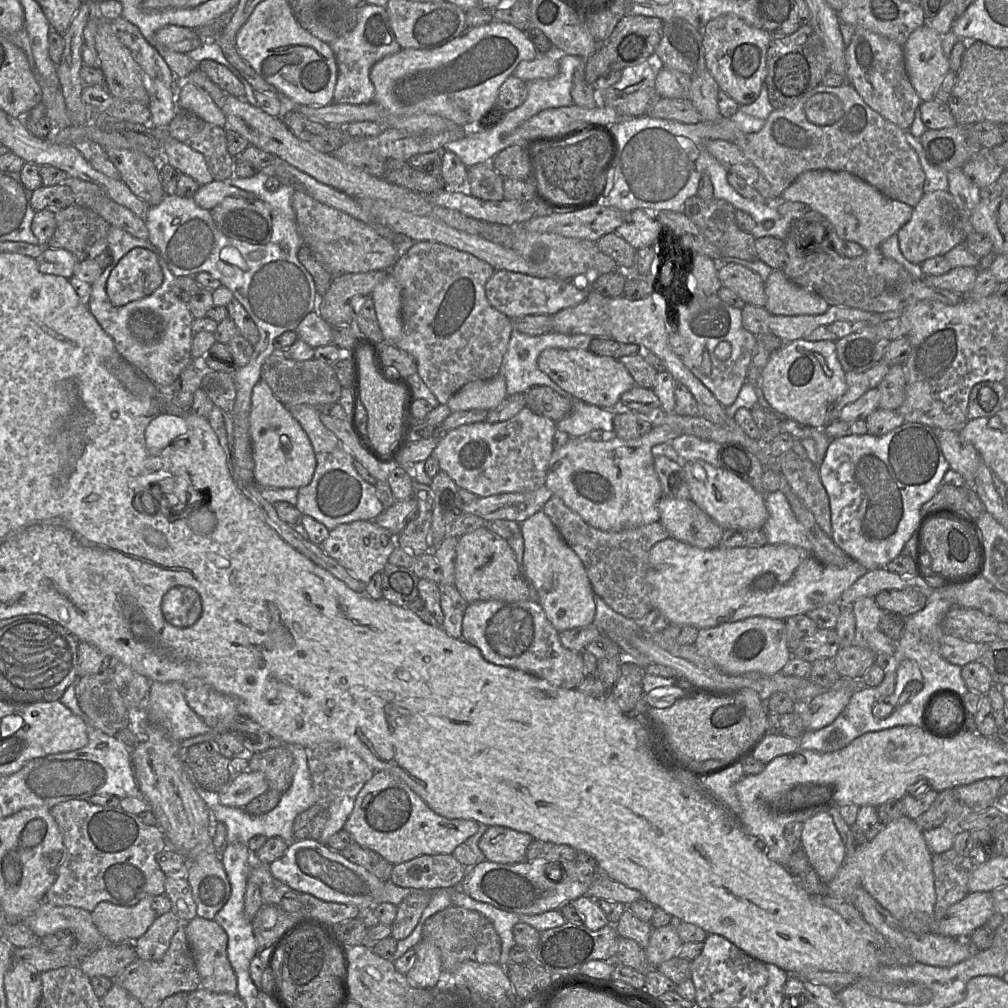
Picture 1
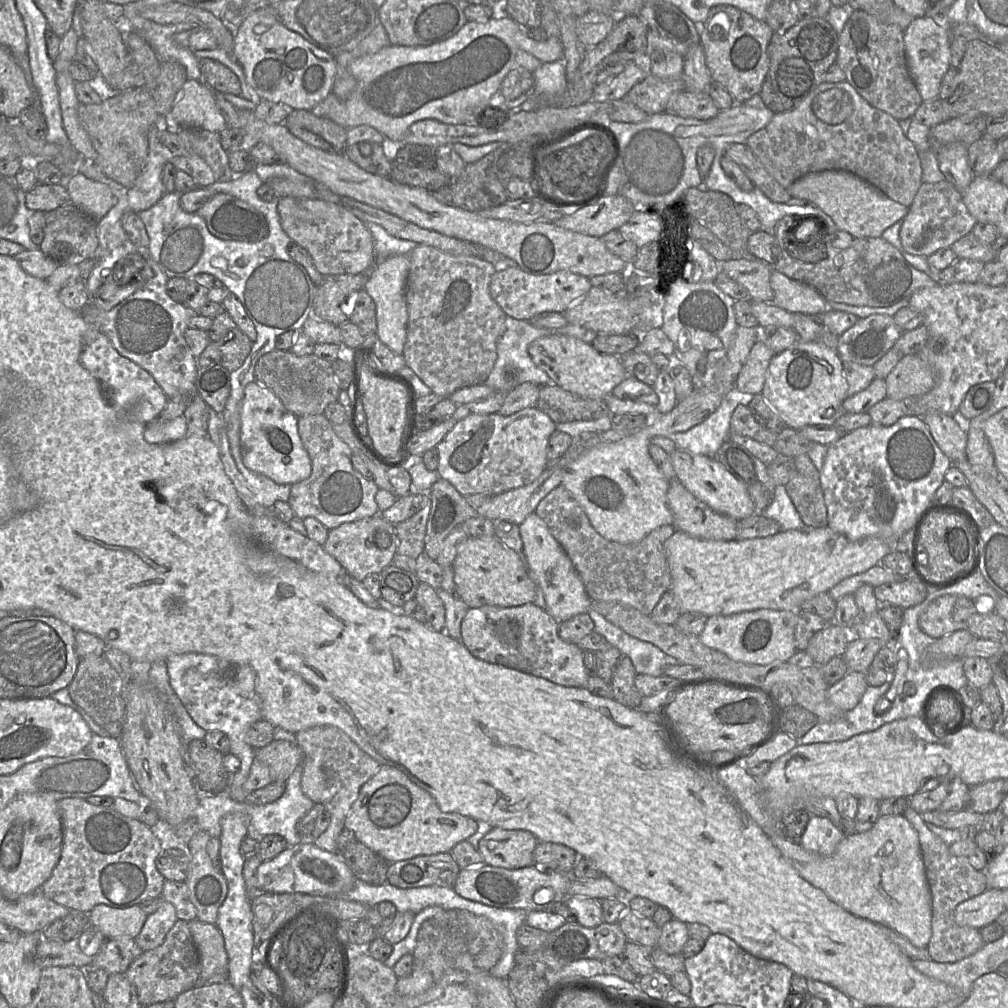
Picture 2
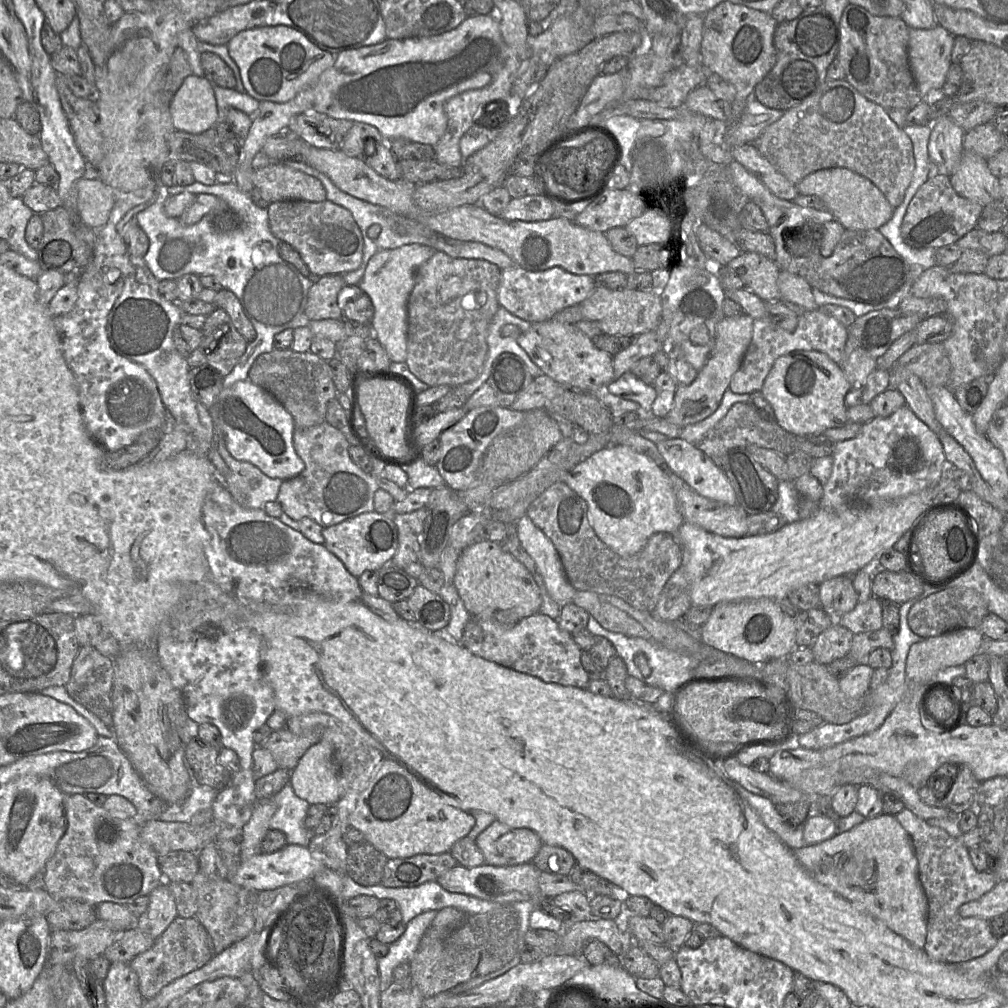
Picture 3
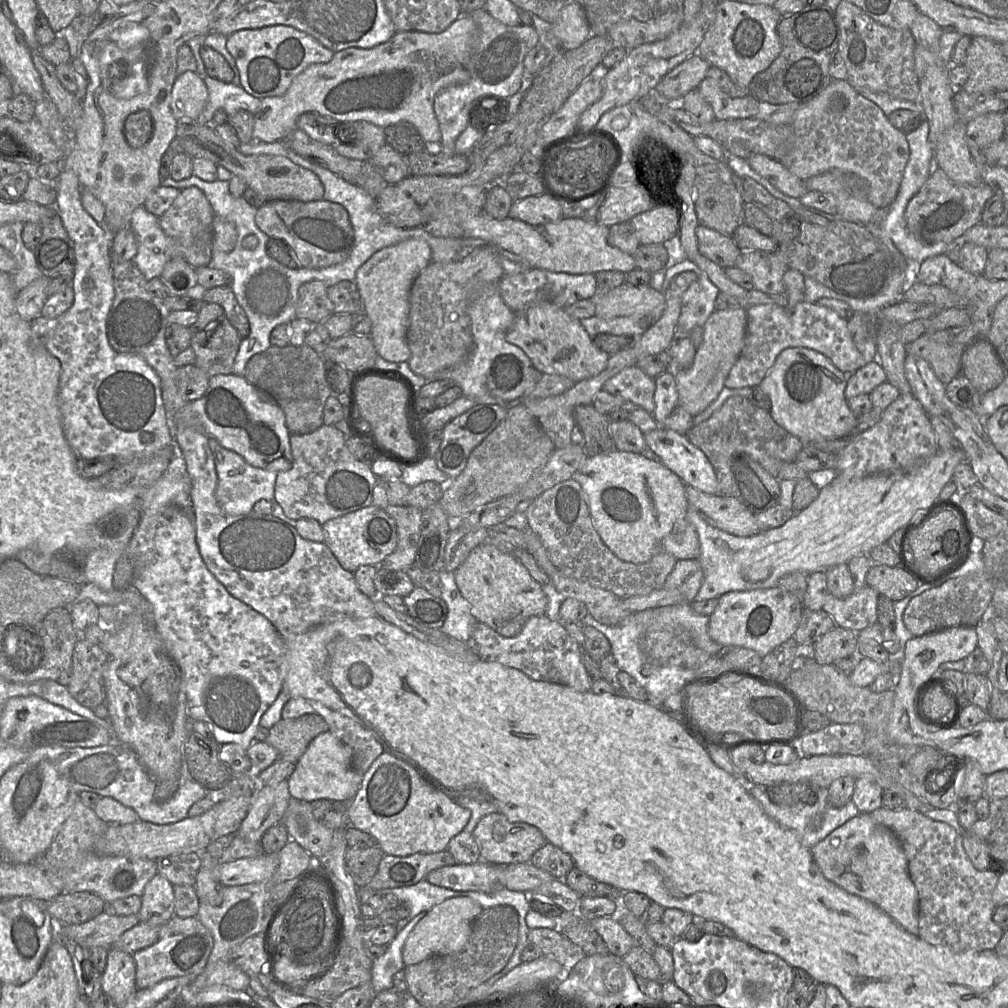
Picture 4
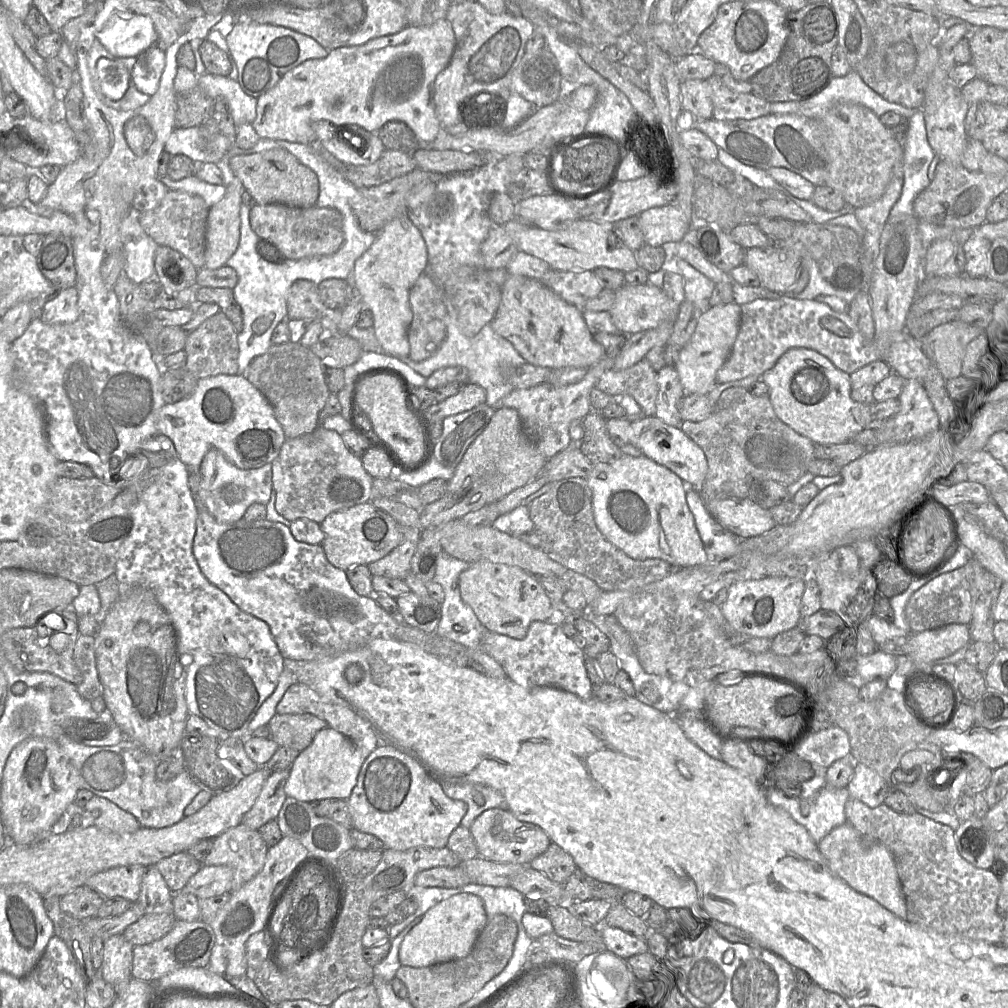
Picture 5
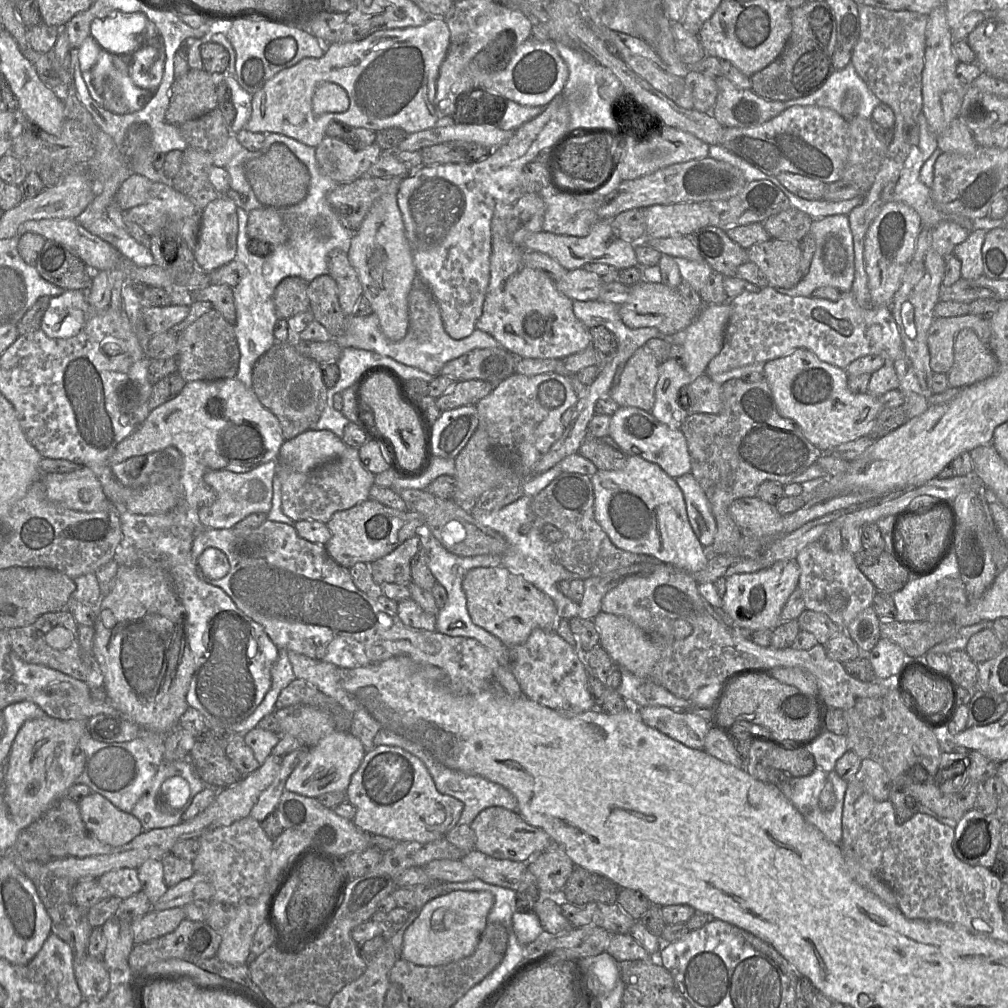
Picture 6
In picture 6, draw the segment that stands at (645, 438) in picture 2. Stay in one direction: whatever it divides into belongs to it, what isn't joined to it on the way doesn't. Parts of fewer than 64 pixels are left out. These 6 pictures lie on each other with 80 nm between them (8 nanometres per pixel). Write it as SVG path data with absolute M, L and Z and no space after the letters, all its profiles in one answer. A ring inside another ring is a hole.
M730 301L705 304L692 324L685 329L683 367L692 381L706 373L709 362L720 353L730 311ZM627 455L622 469L598 469L590 479L595 519L617 548L653 556L690 574L706 567L706 548L691 527L683 492L659 465L637 455Z

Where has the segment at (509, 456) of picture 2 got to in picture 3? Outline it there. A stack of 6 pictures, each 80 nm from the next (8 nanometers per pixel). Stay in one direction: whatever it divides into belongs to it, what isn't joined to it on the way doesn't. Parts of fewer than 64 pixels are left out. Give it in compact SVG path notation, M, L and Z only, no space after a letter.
M482 406L468 411L461 420L443 431L439 436L440 457L436 468L445 485L455 491L468 489L476 480L483 454L494 438L519 426L524 417L525 412L510 407Z

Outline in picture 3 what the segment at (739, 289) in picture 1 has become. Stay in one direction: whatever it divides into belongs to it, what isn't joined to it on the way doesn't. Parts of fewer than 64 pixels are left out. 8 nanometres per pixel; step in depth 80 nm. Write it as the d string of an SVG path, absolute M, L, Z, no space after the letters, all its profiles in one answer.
M743 251L726 266L764 302L780 299L777 278L781 270L775 260L758 253Z

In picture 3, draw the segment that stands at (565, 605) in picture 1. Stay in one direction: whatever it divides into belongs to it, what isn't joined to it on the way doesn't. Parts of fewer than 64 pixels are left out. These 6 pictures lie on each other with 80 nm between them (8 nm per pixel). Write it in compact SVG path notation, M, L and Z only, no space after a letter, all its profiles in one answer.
M526 515L515 524L519 540L534 560L550 597L561 607L573 603L576 589L568 581L559 553L552 541Z

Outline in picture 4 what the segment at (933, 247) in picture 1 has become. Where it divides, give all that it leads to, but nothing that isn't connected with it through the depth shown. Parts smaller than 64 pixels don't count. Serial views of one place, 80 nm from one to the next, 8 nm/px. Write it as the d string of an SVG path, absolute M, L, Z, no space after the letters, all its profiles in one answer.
M939 167L909 201L904 213L907 230L929 244L958 242L968 229L981 223L983 208L995 194L985 182L976 186L956 183Z

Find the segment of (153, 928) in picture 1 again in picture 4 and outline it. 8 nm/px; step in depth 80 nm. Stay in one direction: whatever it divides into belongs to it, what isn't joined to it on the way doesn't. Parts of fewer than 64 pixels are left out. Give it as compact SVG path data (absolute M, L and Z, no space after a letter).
M162 875L148 881L140 897L139 922L161 927L175 915L173 885Z

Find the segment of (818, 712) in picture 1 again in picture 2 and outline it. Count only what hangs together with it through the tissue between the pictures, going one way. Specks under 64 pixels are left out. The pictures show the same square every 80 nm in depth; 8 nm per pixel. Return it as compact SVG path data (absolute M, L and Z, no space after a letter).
M849 672L829 687L828 698L843 712L848 712L859 703L867 687L866 673Z

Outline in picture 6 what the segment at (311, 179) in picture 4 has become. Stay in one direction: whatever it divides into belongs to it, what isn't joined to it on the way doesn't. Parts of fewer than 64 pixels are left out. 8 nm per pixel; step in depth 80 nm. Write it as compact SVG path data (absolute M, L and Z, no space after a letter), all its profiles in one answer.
M282 143L273 144L261 156L248 160L244 171L254 195L264 206L292 206L308 194L310 174L307 167Z

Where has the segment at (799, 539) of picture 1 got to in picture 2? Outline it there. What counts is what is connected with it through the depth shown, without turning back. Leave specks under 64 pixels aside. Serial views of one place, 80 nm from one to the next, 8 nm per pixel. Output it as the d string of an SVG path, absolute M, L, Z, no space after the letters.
M785 485L776 486L773 501L762 514L778 522L781 530L805 530L807 528L788 495Z

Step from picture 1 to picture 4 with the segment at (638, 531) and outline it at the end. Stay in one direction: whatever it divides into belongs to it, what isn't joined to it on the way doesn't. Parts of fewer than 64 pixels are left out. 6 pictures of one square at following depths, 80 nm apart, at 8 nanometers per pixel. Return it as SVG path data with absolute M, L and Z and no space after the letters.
M574 479L562 481L547 489L532 501L526 508L525 514L529 529L539 536L551 561L564 575L610 591L619 598L646 595L653 590L662 588L678 561L673 555L665 551L658 552L649 561L641 564L619 559L597 533L593 525L586 494L581 485Z

